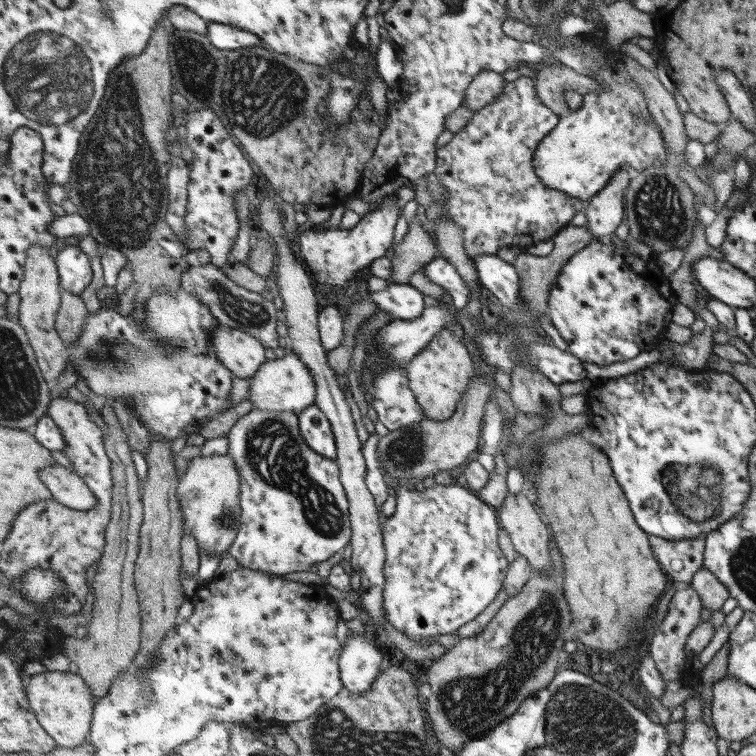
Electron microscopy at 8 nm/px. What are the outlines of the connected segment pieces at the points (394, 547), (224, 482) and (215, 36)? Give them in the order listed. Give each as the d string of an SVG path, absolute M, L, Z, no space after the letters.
M456 479L451 485L436 483L424 490L401 485L396 498L395 514L388 517L382 527L387 551L384 568L387 579L385 609L393 627L425 646L433 643L433 637L455 634L465 624L480 616L505 585L511 562L499 544L499 532L503 528L497 509L479 500L476 492L461 479Z
M197 456L192 458L178 486L179 502L185 520L184 532L191 532L199 549L205 548L211 554L225 554L234 544L241 529L241 474L235 466L233 456Z
M219 21L209 22L208 36L213 46L217 46L219 50L229 50L229 52L247 47L265 46L261 36Z

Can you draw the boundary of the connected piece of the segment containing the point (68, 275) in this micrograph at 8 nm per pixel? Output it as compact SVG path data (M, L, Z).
M78 245L65 246L58 253L56 259L63 290L80 295L93 280L89 256Z

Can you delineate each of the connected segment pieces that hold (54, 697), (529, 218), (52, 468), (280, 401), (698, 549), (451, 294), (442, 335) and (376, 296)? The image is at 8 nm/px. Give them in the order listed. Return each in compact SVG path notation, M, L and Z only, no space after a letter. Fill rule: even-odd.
M45 671L32 676L26 691L39 722L59 746L77 748L89 742L96 699L86 679L68 671Z
M523 76L505 84L497 99L475 111L470 124L453 134L447 145L439 148L438 164L433 174L448 189L448 198L442 203L444 207L425 208L426 219L433 225L443 217L451 217L463 229L467 254L473 260L483 254L497 256L505 247L528 250L533 245L553 239L570 224L577 212L584 211L586 207L579 198L546 186L535 171L534 155L539 144L561 120L555 110L539 98L531 77Z
M49 465L39 472L39 478L43 478L58 502L73 510L89 510L99 505L99 500L90 486L76 471L65 466Z
M295 352L279 353L276 358L268 359L254 377L249 378L249 399L253 409L271 411L293 411L300 414L309 405L316 403L315 377L307 364Z
M653 534L649 537L655 558L667 571L667 576L689 584L693 573L702 566L704 537L664 539Z
M438 257L427 264L422 272L431 282L446 290L447 297L454 308L462 311L469 304L471 288L465 284L463 276L459 274L455 266L452 266L447 260Z
M447 328L437 332L431 343L408 364L406 371L411 390L414 391L419 405L423 406L427 417L443 421L453 417L457 411L457 405L465 389L469 387L475 369L477 368L471 349L463 340L460 330Z
M390 284L385 290L370 293L370 300L377 306L377 312L387 314L394 320L415 320L419 318L425 310L425 295L409 284Z

